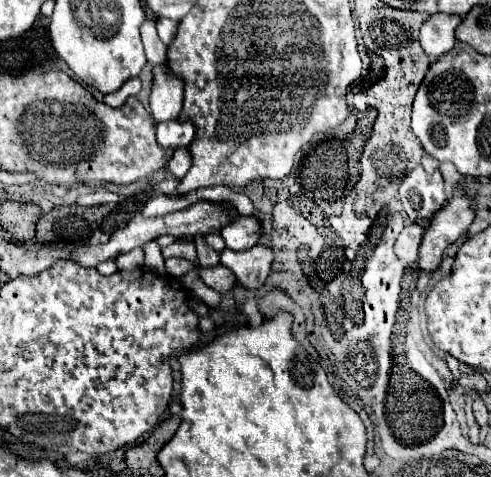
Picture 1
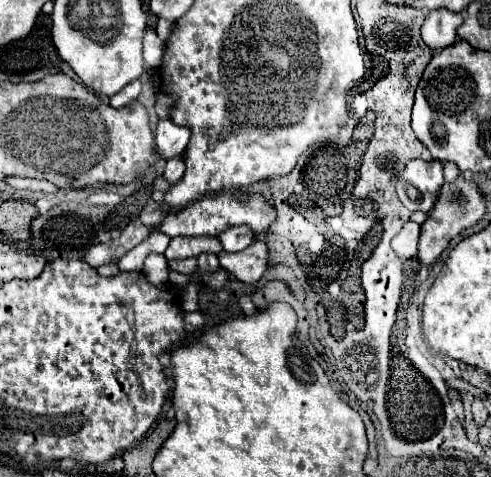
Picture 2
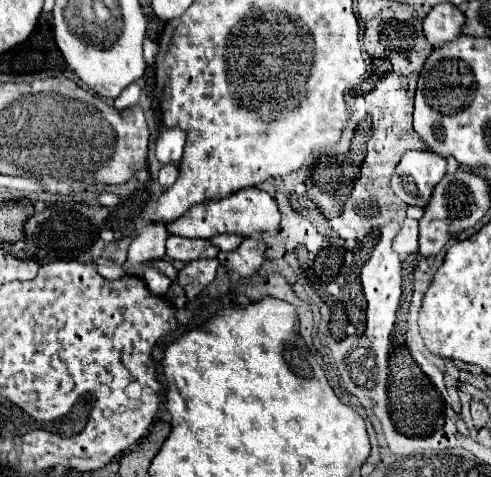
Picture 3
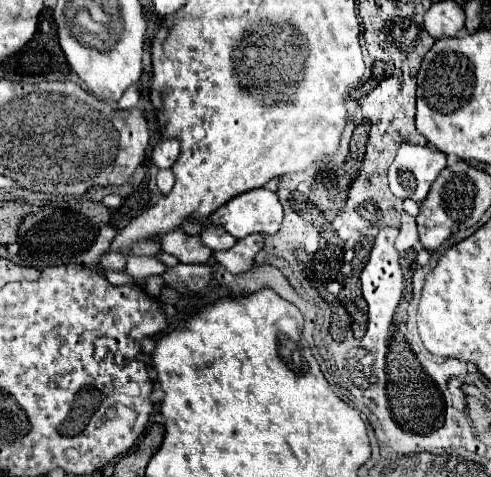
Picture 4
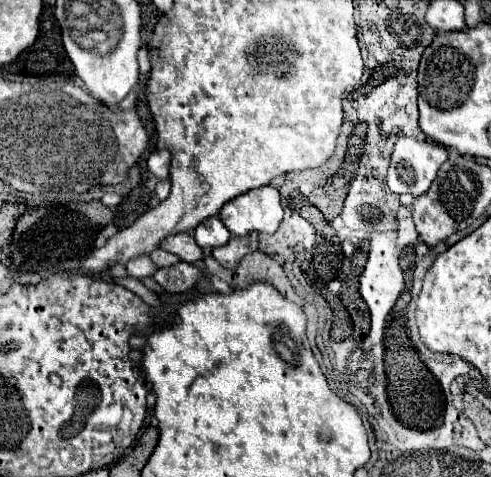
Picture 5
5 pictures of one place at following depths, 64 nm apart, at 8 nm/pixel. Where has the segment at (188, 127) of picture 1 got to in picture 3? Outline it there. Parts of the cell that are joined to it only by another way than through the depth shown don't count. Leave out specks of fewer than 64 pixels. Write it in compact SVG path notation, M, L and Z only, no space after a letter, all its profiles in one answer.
M160 126L160 136L156 140L156 158L160 164L178 164L182 158L184 140L182 130Z

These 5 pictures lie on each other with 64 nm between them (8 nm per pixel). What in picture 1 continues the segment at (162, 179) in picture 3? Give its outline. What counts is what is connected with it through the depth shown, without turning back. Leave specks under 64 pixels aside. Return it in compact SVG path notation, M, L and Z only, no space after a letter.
M180 148L174 152L174 156L168 162L168 170L172 172L172 176L176 176L178 180L188 172L190 168L190 152L188 148Z

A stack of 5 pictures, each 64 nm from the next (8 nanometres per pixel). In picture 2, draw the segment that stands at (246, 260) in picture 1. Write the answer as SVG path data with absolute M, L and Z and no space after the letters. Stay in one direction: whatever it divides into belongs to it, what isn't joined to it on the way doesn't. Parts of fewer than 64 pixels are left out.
M254 240L248 248L240 250L240 252L220 252L220 266L224 270L228 270L230 274L234 274L238 280L246 282L246 284L254 284L262 278L266 264L268 264L268 248L262 240Z

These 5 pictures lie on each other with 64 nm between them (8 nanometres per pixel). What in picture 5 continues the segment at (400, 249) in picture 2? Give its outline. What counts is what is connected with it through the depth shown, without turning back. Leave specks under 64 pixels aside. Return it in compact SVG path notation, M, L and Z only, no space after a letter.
M400 206L398 210L398 246L406 248L410 244L416 244L416 238L418 238L418 232L414 228L412 214L406 206Z

